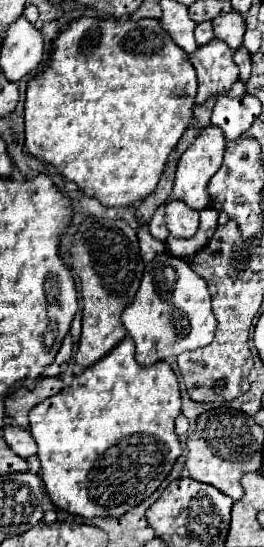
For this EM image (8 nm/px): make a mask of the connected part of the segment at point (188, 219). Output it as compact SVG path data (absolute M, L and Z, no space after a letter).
M169 200L165 204L165 224L171 236L191 238L199 228L199 214L181 200Z

